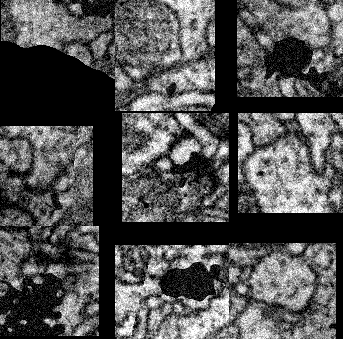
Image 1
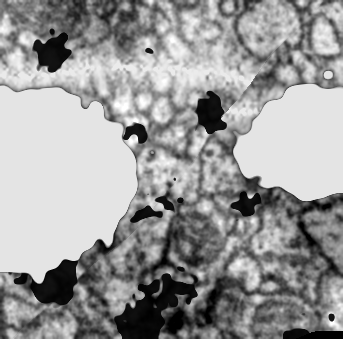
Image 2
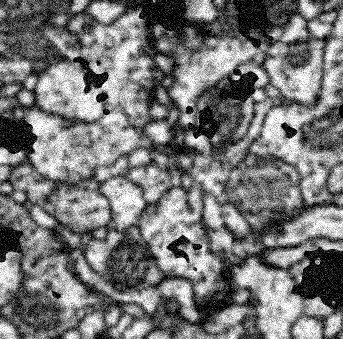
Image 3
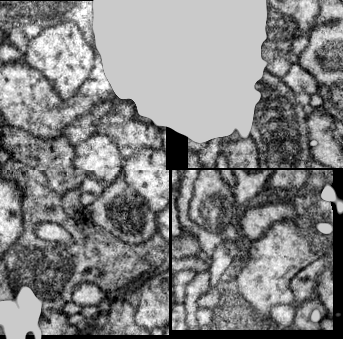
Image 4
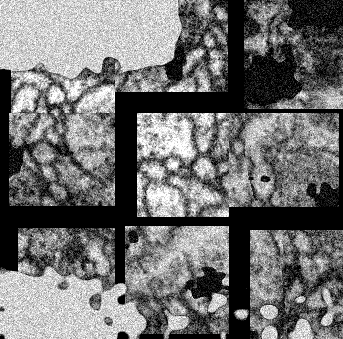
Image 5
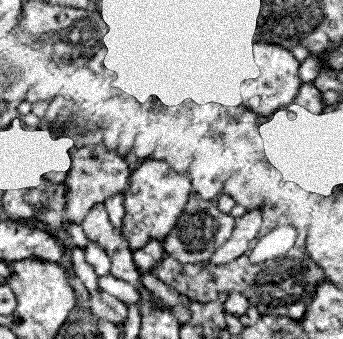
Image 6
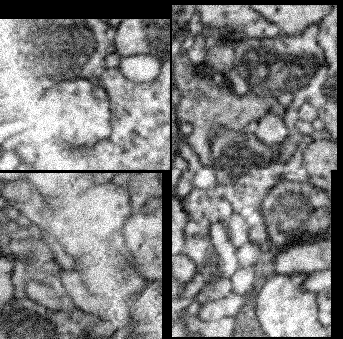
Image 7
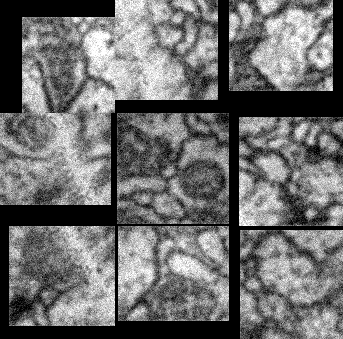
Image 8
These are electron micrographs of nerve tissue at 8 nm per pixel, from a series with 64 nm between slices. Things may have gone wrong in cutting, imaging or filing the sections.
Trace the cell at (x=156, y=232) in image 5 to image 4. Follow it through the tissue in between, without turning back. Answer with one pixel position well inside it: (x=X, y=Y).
(x=99, y=157)

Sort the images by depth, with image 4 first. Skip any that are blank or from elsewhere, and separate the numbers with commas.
4, 8, 6, 7, 3, 1, 2, 5

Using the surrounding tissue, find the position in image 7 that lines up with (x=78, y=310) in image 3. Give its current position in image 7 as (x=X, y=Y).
(x=64, y=330)

